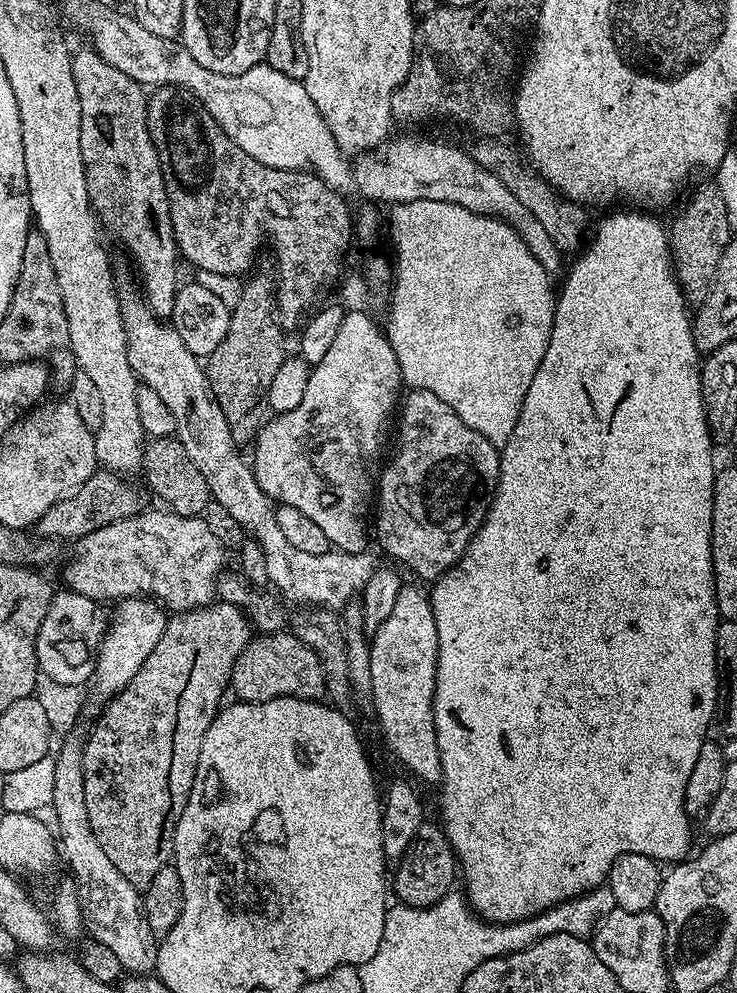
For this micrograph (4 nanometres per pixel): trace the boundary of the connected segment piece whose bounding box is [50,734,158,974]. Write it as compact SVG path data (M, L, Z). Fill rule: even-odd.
M65 735L64 745L60 748L60 753L55 753L56 765L54 766L54 798L50 805L51 811L56 811L56 824L54 832L58 837L58 852L68 863L71 879L76 885L76 891L80 897L80 909L84 915L84 927L87 935L95 943L106 946L106 950L111 950L114 958L118 958L121 969L128 974L148 974L156 967L156 950L158 938L150 930L150 922L146 922L144 905L141 893L110 862L106 855L106 850L98 846L98 838L94 838L94 830L90 826L90 818L86 814L86 790L84 789L84 741L85 737Z

